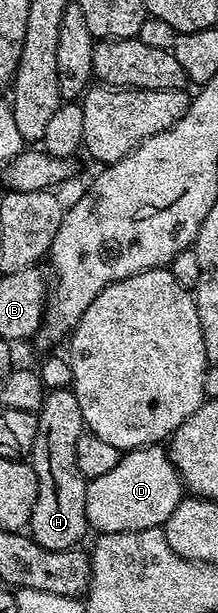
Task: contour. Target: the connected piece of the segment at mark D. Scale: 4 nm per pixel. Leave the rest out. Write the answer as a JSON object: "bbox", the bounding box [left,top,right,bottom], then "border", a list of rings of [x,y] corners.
{"bbox":[85,447,183,533],"border":[[[164,447],[134,448],[126,451],[121,457],[119,466],[113,467],[108,474],[88,481],[85,485],[85,509],[89,519],[90,529],[94,533],[134,532],[148,528],[161,528],[171,518],[171,514],[183,499],[183,485],[177,467],[169,461],[169,453]]]}

